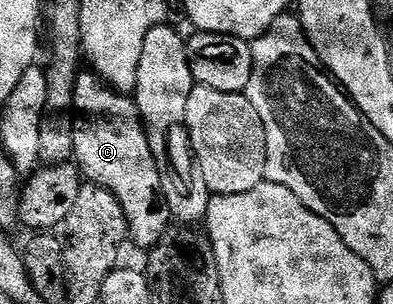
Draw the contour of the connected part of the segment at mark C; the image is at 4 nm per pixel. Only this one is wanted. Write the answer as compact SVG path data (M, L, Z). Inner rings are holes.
M84 69L74 83L72 107L76 109L72 153L79 172L89 182L113 193L126 215L131 240L134 238L142 247L157 248L172 225L172 216L160 200L161 177L136 101L107 87L93 70Z

